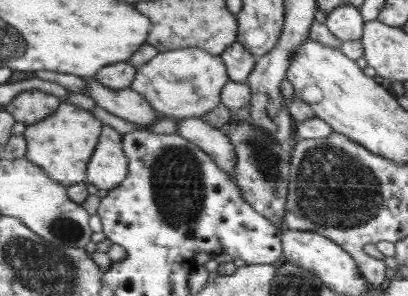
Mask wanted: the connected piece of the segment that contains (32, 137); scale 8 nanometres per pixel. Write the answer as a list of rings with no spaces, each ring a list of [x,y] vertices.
[[[61,101],[59,109],[55,110],[49,117],[30,126],[24,135],[28,142],[28,158],[38,167],[44,169],[53,180],[71,186],[79,183],[85,178],[87,165],[77,165],[87,163],[92,160],[96,152],[96,146],[103,130],[104,124],[89,110],[85,110],[67,101]]]

